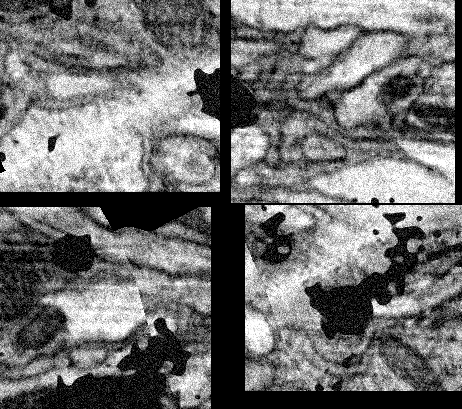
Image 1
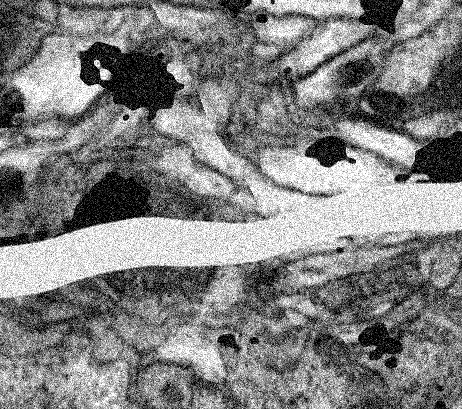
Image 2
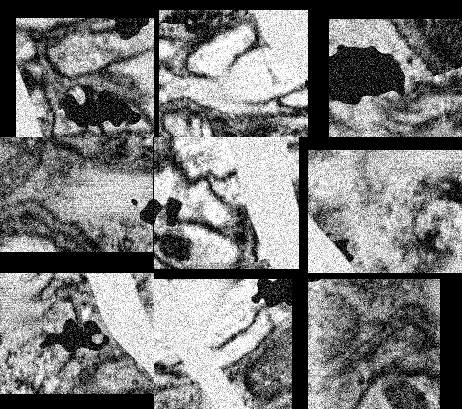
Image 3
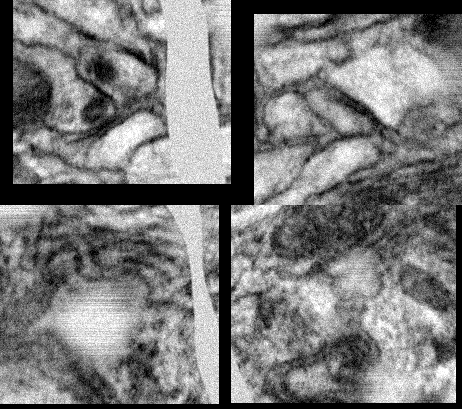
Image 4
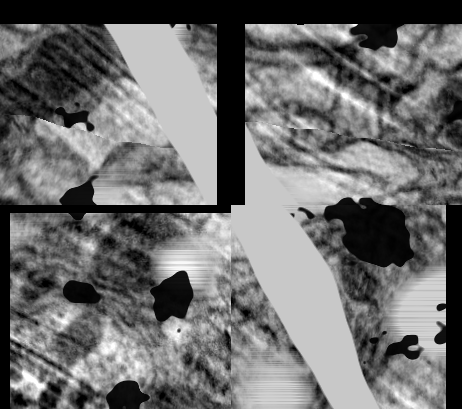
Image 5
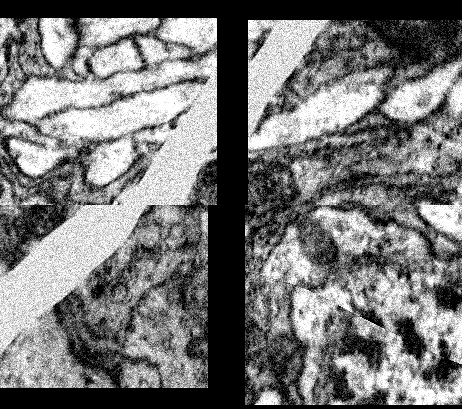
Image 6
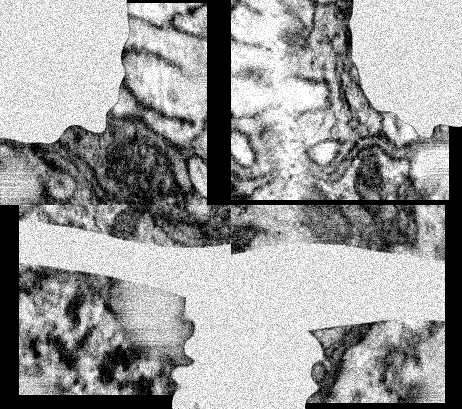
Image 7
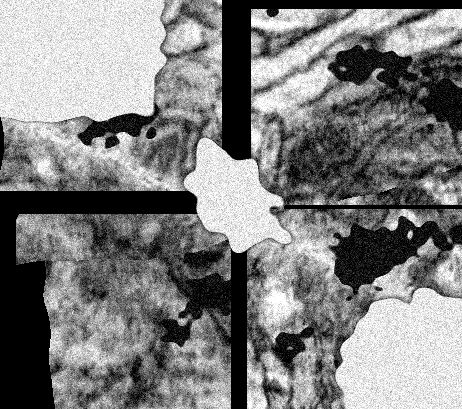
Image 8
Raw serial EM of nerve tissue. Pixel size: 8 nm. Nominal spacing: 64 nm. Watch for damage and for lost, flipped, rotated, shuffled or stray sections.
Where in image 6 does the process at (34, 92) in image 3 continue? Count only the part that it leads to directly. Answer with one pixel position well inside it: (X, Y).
(59, 37)

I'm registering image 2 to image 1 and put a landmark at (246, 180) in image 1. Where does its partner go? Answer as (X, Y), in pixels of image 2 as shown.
(170, 122)

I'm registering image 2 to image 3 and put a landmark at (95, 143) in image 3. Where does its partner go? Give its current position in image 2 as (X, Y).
(377, 305)

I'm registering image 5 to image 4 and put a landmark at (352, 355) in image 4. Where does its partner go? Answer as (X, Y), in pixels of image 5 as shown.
(162, 401)

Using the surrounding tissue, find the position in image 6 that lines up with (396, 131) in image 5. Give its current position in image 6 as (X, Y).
(38, 64)

